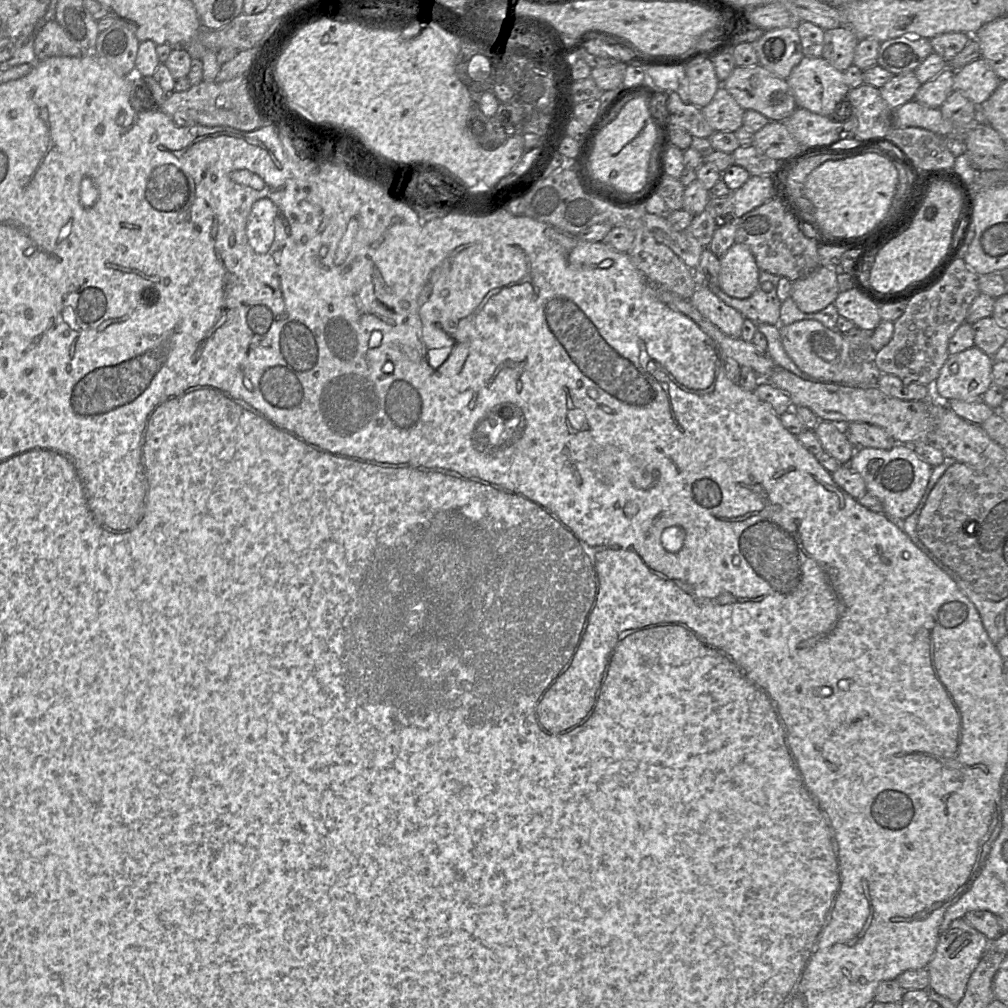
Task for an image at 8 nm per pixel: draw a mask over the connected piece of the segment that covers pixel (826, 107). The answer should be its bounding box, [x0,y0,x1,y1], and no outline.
[786,56,850,116]

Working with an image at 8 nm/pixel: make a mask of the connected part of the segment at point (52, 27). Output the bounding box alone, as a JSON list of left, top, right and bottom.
[34,20,84,61]

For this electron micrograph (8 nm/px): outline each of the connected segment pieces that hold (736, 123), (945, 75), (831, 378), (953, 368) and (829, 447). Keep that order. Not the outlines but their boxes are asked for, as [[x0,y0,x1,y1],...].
[[701,85,745,132],[914,67,955,108],[779,319,877,387],[933,346,993,401],[813,421,856,465]]

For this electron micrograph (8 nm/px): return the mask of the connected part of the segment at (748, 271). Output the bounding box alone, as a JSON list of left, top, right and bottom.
[718,243,760,299]

